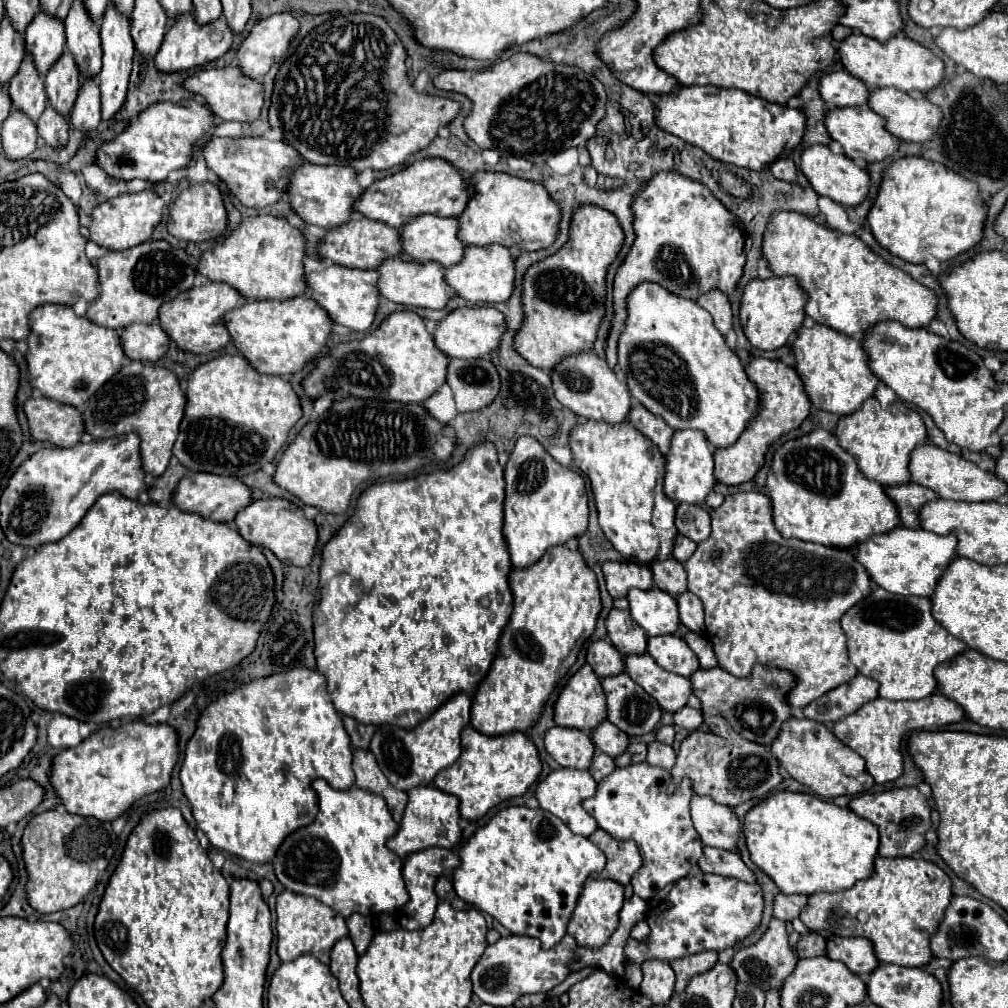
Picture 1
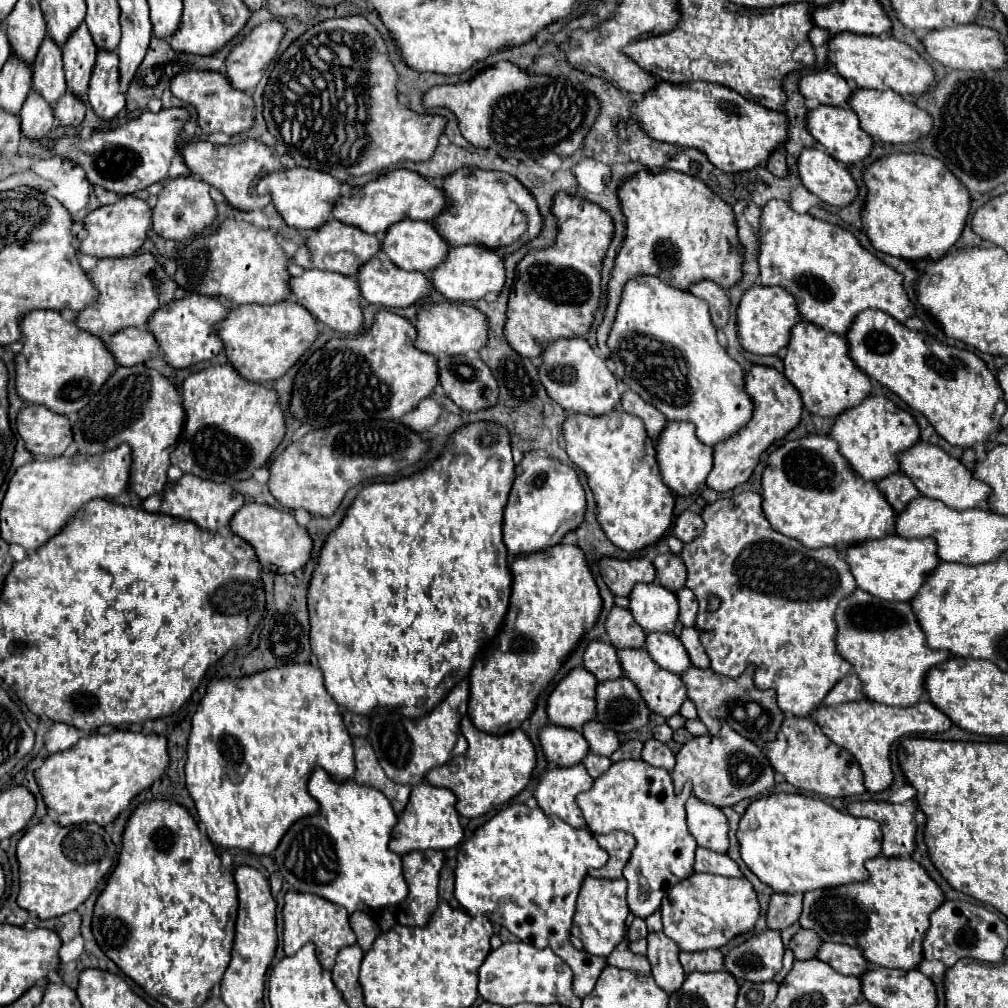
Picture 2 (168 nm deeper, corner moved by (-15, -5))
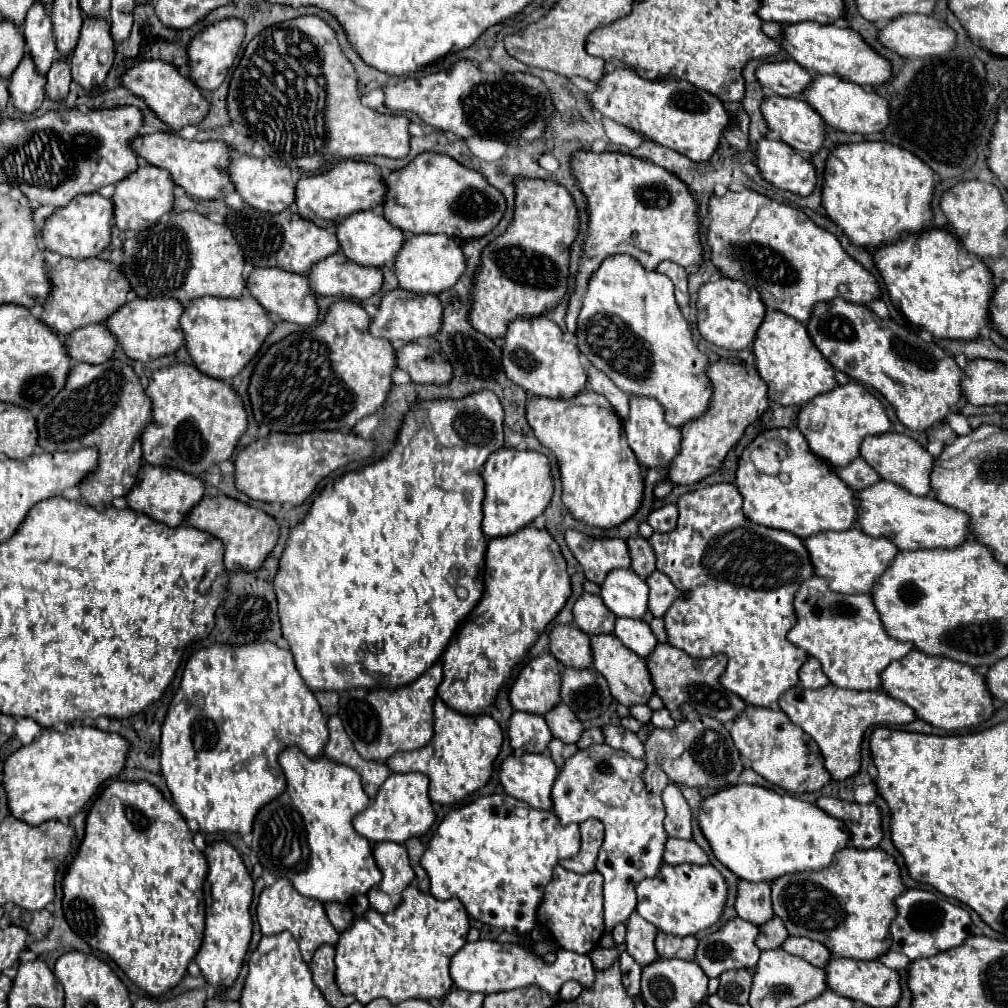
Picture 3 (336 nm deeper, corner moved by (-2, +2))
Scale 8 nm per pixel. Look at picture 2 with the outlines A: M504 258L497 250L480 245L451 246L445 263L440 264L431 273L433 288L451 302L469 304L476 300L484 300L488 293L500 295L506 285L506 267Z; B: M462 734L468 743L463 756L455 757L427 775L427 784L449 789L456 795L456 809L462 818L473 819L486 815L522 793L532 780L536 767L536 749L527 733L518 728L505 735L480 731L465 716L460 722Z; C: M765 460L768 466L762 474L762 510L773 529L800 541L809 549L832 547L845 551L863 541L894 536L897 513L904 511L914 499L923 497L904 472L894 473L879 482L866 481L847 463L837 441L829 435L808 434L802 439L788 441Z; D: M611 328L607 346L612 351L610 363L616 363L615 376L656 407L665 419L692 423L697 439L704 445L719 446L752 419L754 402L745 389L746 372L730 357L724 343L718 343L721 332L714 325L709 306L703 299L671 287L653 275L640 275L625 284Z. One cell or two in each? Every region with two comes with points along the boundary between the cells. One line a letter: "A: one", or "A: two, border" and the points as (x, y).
A: one
B: one
C: two, border (877, 482), (876, 485), (884, 498), (897, 512)
D: one

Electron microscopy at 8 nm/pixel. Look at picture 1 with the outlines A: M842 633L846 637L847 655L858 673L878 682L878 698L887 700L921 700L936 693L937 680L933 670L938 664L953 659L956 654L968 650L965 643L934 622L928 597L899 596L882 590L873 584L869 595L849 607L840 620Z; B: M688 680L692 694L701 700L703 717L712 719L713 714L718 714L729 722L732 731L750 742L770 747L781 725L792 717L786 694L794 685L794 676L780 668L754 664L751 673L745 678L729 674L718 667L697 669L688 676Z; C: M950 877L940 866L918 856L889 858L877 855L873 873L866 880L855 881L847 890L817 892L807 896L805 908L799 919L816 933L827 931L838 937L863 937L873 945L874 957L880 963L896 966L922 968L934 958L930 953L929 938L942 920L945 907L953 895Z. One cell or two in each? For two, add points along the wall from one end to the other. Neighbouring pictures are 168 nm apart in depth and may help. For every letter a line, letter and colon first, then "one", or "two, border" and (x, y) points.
A: one
B: one
C: one

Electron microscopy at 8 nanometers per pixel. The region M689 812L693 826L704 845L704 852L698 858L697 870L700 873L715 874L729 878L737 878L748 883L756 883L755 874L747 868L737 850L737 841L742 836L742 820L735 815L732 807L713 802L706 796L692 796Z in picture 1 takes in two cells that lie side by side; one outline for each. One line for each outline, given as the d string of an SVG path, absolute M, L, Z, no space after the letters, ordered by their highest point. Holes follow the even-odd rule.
M692 796L689 812L693 826L704 846L736 851L737 841L742 836L742 820L735 815L732 807L713 802L706 796Z
M704 846L703 855L698 858L697 870L700 873L737 878L748 883L756 883L755 874L747 868L737 851Z

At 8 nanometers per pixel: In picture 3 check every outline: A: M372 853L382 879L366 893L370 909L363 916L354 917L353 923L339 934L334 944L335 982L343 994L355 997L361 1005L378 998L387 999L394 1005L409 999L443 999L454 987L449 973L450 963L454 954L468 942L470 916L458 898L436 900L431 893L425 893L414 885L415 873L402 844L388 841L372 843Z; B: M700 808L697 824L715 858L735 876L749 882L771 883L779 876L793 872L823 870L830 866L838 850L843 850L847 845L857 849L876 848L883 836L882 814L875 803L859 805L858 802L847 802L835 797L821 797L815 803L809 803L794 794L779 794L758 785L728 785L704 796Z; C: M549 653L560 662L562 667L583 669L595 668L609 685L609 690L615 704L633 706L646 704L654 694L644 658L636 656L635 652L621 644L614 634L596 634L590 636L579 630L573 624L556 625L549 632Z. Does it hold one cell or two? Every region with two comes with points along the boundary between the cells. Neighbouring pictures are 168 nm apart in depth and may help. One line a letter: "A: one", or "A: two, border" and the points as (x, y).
A: two, border (413, 883), (400, 892), (400, 902), (391, 911), (383, 913), (370, 909)
B: two, border (813, 803), (836, 817), (842, 823), (850, 844)
C: two, border (590, 637), (588, 642), (591, 650), (591, 667)

